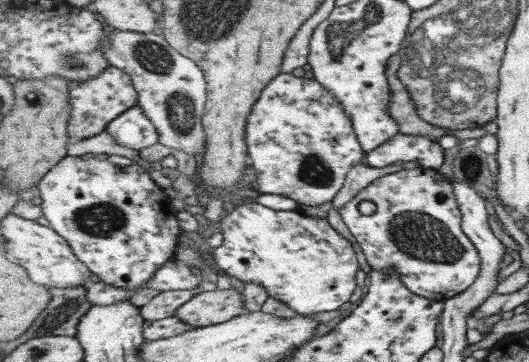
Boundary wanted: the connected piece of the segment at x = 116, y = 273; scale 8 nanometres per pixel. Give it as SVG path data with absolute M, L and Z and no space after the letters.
M68 155L53 167L53 169L49 170L47 175L41 179L37 186L39 196L42 199L42 204L40 206L44 217L49 222L49 226L59 232L64 239L68 240L68 243L72 245L73 252L77 254L77 258L83 261L83 263L89 267L89 270L99 277L100 281L129 290L129 292L131 292L131 290L138 291L143 289L143 284L147 284L147 282L157 274L157 270L161 269L161 266L165 266L165 263L171 261L171 258L175 257L178 251L179 236L183 232L183 229L178 220L178 212L173 205L173 197L171 197L160 185L157 185L157 182L151 179L151 175L149 175L147 170L138 166L137 163L133 163L129 165L129 167L119 167L115 165L115 163L111 163L111 161L107 161L107 158L83 159L83 157L80 156Z

